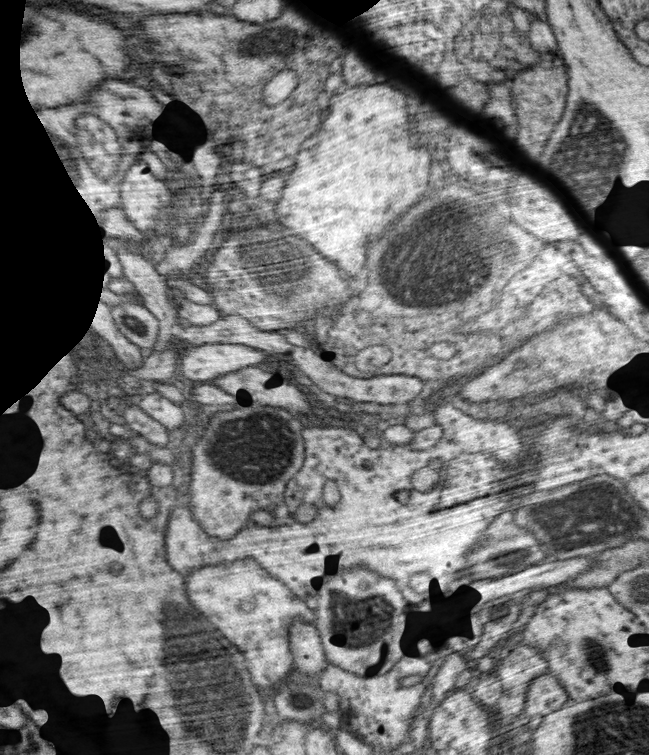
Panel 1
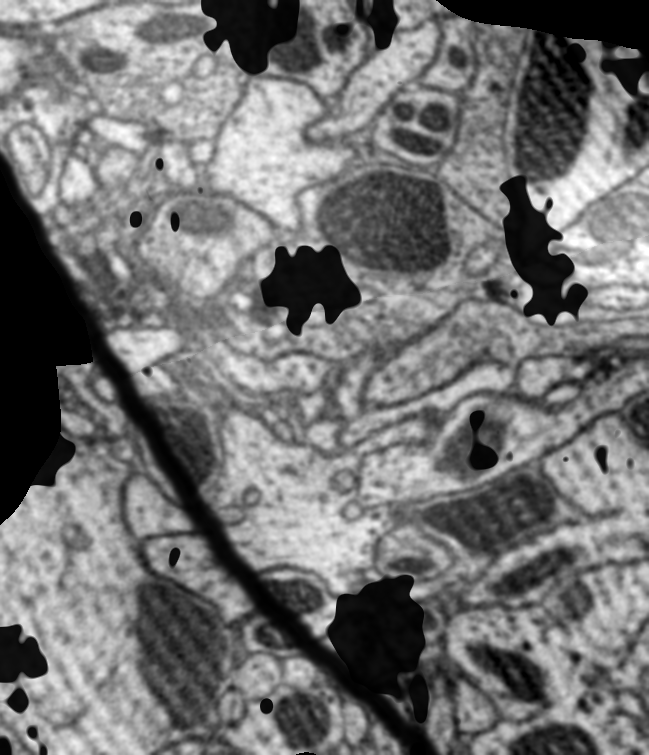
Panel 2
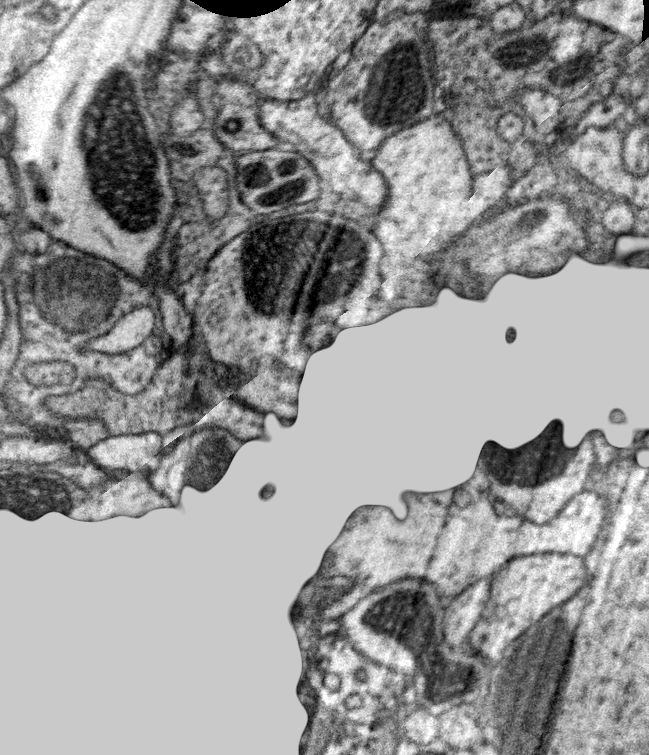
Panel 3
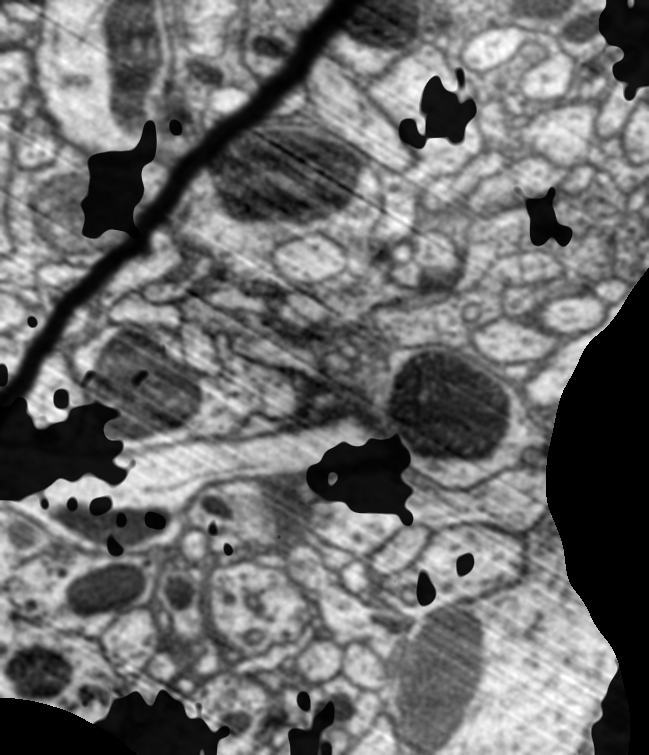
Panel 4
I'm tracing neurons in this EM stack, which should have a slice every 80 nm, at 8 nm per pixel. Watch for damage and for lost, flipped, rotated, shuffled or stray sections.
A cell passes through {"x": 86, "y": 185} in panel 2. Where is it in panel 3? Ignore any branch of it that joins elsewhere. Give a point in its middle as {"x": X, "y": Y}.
{"x": 638, "y": 150}

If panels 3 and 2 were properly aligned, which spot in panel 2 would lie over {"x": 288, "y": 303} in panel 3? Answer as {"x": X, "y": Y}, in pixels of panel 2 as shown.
{"x": 399, "y": 256}

